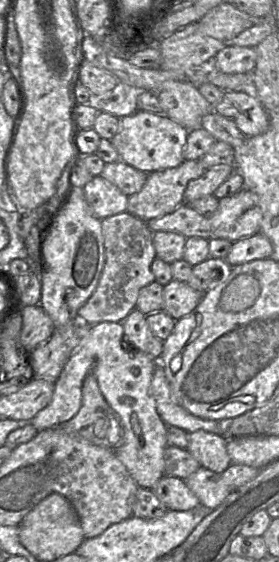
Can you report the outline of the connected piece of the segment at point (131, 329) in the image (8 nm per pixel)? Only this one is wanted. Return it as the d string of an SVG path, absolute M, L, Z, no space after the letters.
M138 309L133 310L123 321L123 327L124 336L130 343L156 361L159 360L164 342L157 338L149 328L146 315Z

